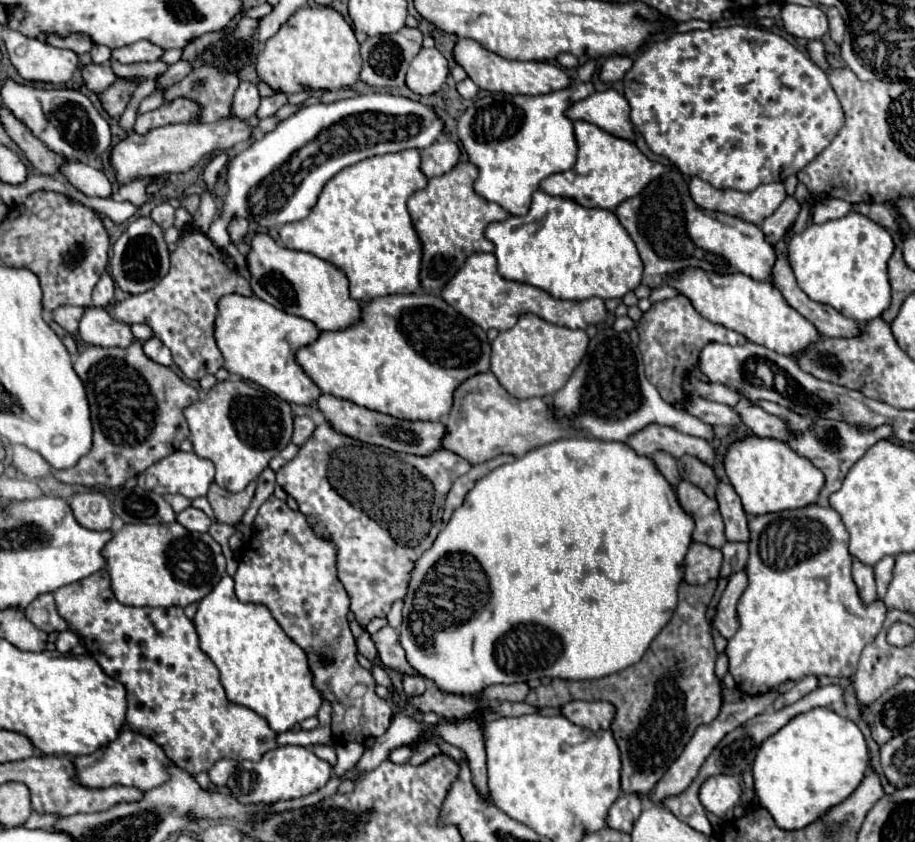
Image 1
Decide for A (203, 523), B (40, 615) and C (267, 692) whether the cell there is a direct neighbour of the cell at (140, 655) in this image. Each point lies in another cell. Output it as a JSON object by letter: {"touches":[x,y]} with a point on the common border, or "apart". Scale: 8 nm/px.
{"A":"apart","B":{"touches":[58,612]},"C":{"touches":[223,686]}}

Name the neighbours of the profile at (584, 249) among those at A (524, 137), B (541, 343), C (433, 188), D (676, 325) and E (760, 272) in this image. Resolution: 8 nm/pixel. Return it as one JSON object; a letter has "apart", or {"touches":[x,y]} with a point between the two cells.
{"A":{"touches":[529,205]},"B":"apart","C":{"touches":[486,235]},"D":"apart","E":{"touches":[633,241]}}

